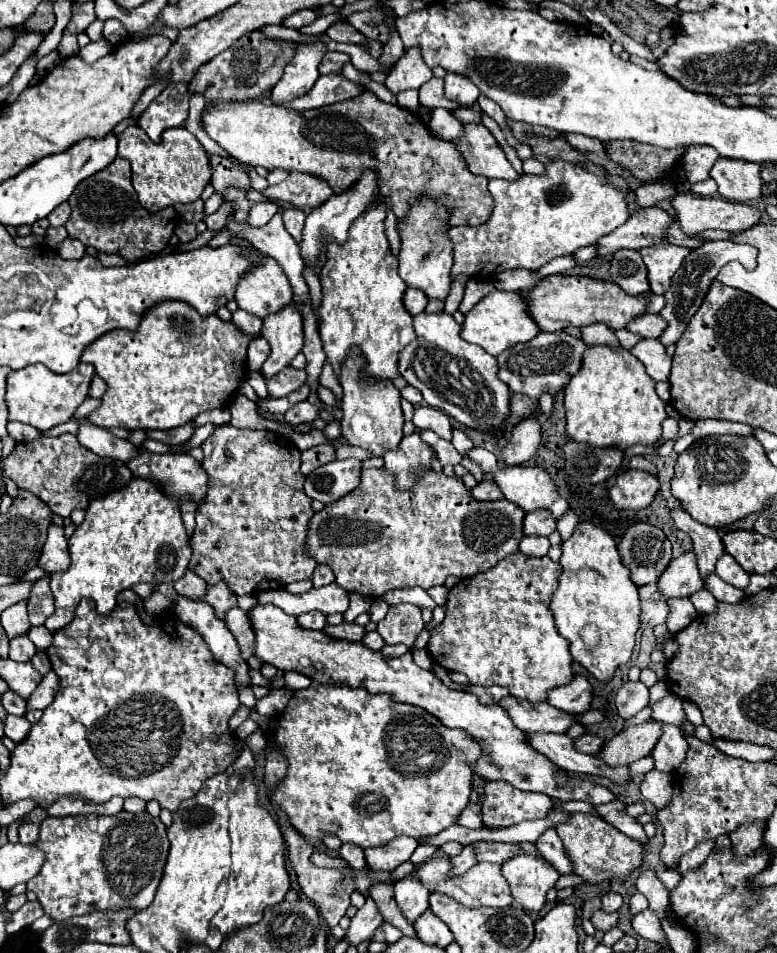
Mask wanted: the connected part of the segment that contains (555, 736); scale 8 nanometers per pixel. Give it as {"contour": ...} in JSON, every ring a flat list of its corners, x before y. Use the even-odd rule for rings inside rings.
{"contour":[[524,733,524,735,526,735,526,743,534,751,542,753,564,771,602,775,616,783,626,783,630,779,628,767,608,769,606,765,600,765,600,761,594,755,576,753,572,749,572,739,566,733]]}

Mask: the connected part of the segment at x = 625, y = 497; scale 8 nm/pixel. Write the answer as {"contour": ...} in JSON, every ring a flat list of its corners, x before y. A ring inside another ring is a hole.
{"contour":[[630,469,628,473,620,473,614,485,608,489,608,497,616,509,646,509,658,491,658,479,646,471]]}

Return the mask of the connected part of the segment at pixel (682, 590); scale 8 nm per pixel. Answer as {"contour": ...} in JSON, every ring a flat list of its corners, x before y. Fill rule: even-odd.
{"contour":[[686,551,678,559,672,559,668,569,660,575,658,587,662,591,662,597,668,597,668,599,688,597,698,589,702,589,694,551]]}

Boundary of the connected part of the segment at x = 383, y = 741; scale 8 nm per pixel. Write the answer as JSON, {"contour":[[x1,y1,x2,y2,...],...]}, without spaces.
{"contour":[[312,683,306,689,294,691,286,709,278,717,278,727,270,733,270,737,272,737,272,741,268,741,268,745,272,749,276,745,276,749,286,757,288,771,286,771,284,779,268,791,268,801,274,809,282,809,286,813,288,821,292,823,292,827,298,833,302,833,306,839,314,841,316,845,324,843,324,835,336,835,336,837,340,837,342,843,352,843,360,849,366,849,366,847,388,845,390,841,394,841,400,835,422,839,422,837,440,833,442,829,450,827,456,821,456,817,462,813,462,809,468,805,468,797,472,791,472,775,474,775,472,763,476,763,480,757,480,745,476,745,476,741,468,733,464,733,464,729,450,729,450,727,442,725,442,721,438,717,434,717,432,713,428,713,426,709,422,709,418,705,410,705,410,703,398,703,388,693,372,695,364,687,350,687,346,683,342,683,338,687,332,683]]}

